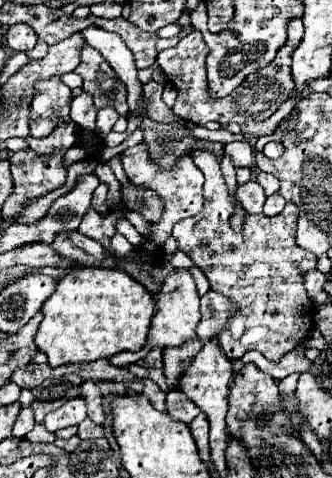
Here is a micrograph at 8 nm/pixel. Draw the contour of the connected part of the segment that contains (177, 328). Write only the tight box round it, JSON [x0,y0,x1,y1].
[109,269,201,367]

